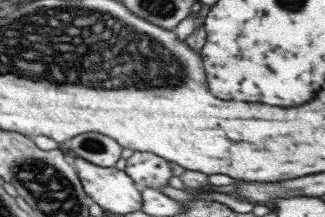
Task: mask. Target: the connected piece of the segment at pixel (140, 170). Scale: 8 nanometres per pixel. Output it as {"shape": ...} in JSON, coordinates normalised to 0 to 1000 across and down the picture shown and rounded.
{"shape":[[[412,696],[378,783],[431,866],[498,866],[529,820],[529,760],[480,710]]]}

